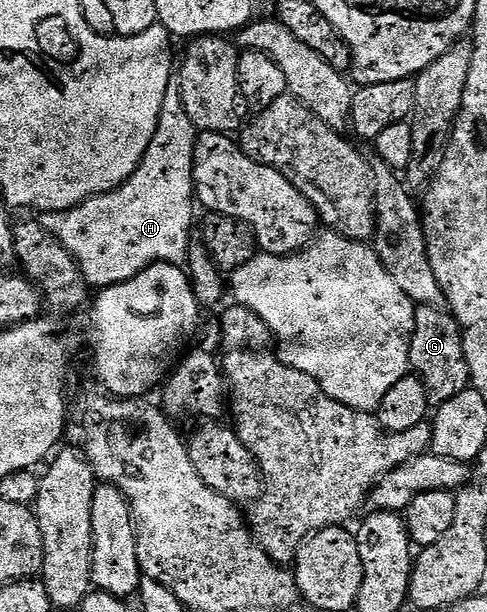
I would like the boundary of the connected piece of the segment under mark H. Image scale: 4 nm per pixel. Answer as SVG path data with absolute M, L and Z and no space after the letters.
M172 79L164 91L156 135L152 135L152 143L148 143L148 151L133 175L112 191L41 218L42 228L74 256L87 286L106 289L132 279L149 265L182 265L187 260L192 244L190 224L196 210L194 145L198 134L188 119L180 83Z

